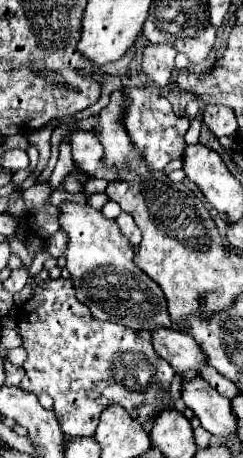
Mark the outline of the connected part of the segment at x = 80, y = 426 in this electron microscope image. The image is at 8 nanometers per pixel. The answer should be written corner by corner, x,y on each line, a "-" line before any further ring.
48,279
32,291
32,297
20,307
18,315
18,333
22,335
22,345
28,351
28,359
24,363
26,375
20,383
22,389
32,393
48,393
54,399
54,413
60,421
60,427
66,437
94,437
100,413
118,403
122,405
134,419
142,425
152,421
160,409
168,409
170,405
170,383
174,377
174,369
168,361
156,355
150,341
142,339
132,329
126,329
118,323
102,323
94,319
84,303
76,299
76,289
72,279

